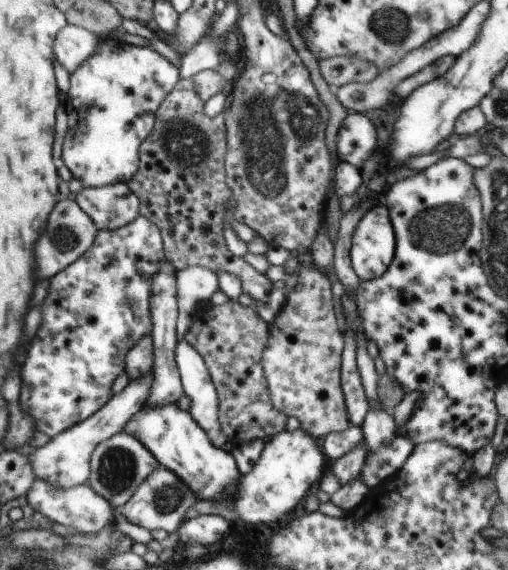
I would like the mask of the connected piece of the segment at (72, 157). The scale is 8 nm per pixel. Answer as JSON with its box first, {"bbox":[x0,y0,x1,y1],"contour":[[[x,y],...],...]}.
{"bbox":[61,37,179,188],"contour":[[[101,37],[101,47],[98,47],[98,51],[87,62],[83,63],[73,74],[71,74],[71,88],[69,89],[68,98],[66,100],[67,116],[69,117],[69,131],[67,131],[67,137],[63,145],[63,157],[61,158],[64,165],[69,168],[73,178],[79,180],[83,188],[99,188],[102,186],[114,185],[117,183],[128,183],[133,175],[138,171],[139,165],[139,147],[141,142],[149,137],[152,129],[155,125],[155,114],[161,103],[165,101],[167,93],[172,93],[171,89],[175,89],[177,79],[179,79],[179,69],[175,65],[171,65],[165,57],[161,57],[159,53],[155,53],[153,49],[147,49],[147,47],[137,47],[135,45],[126,45],[117,42],[114,38]]]}

